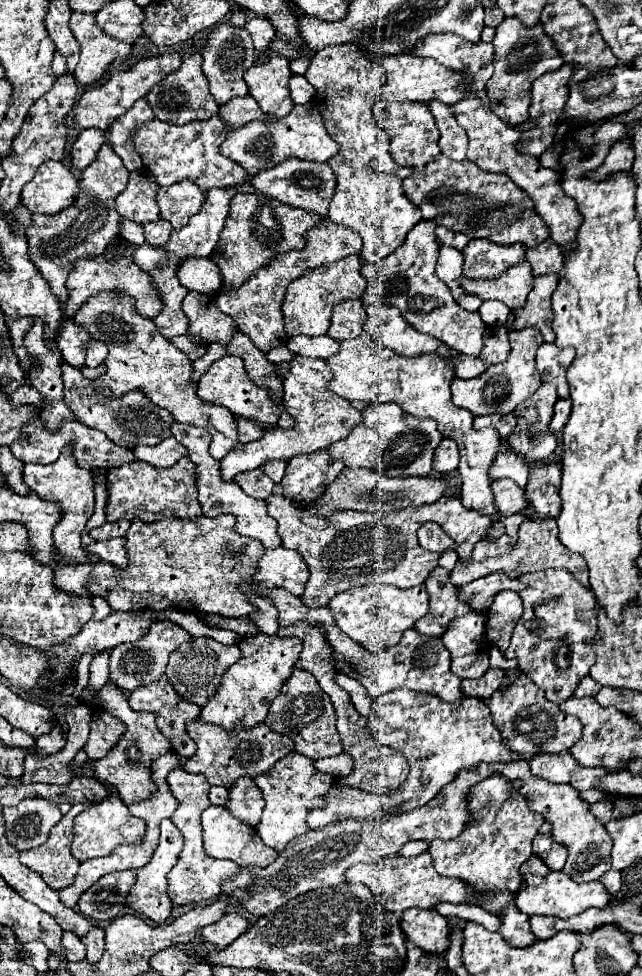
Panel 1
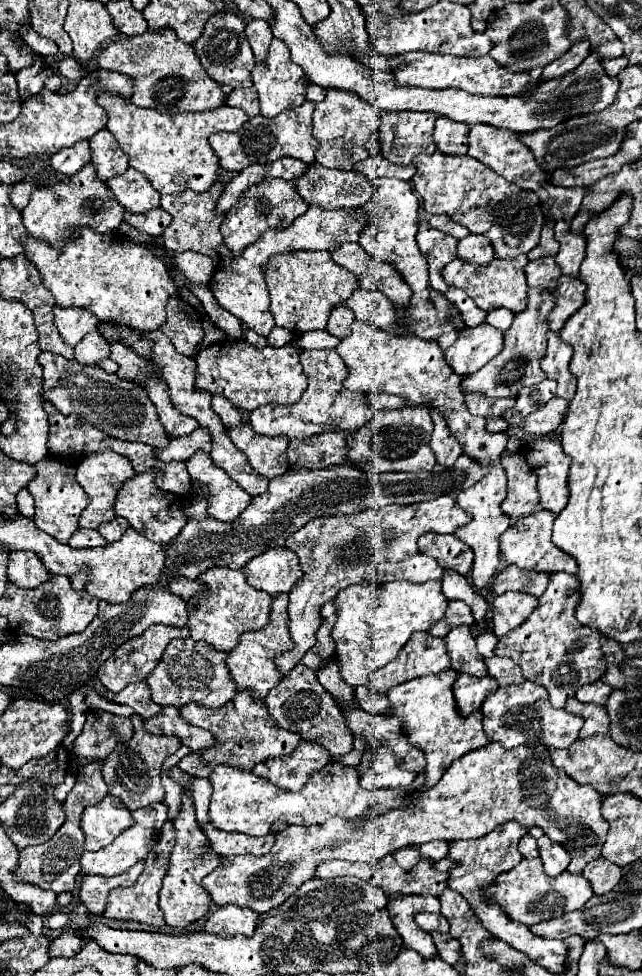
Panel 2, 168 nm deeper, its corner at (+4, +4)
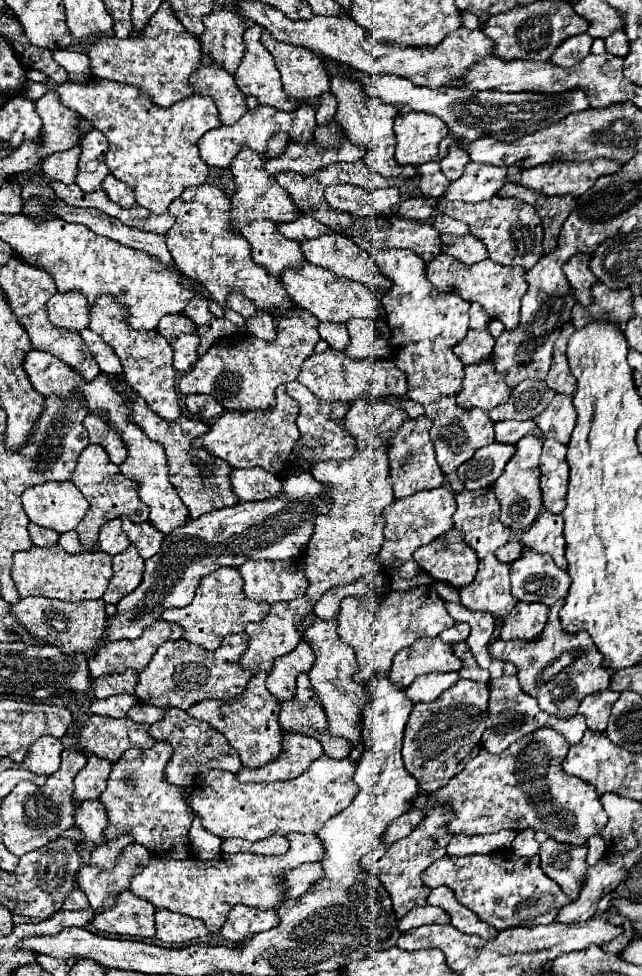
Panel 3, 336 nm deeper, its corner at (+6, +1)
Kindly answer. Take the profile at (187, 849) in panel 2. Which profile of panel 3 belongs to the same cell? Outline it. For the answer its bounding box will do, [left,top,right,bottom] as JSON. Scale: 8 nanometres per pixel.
[156,911,208,943]

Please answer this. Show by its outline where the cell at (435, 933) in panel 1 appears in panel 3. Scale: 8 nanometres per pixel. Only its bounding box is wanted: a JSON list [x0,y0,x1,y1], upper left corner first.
[398,905,450,931]

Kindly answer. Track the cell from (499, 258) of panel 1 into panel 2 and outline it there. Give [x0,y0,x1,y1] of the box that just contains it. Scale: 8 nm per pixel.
[458,234,496,266]

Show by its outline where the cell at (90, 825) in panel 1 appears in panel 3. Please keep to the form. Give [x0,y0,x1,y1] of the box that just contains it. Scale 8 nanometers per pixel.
[74,799,108,849]

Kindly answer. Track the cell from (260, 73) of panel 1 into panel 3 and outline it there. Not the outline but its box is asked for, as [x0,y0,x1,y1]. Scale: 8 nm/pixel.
[262,29,330,99]

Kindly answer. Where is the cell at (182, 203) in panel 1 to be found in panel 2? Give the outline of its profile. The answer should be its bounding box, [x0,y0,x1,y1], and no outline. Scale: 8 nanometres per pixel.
[162,182,232,268]

